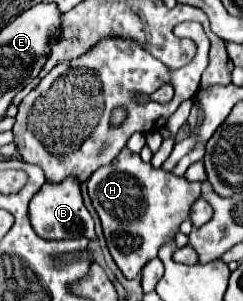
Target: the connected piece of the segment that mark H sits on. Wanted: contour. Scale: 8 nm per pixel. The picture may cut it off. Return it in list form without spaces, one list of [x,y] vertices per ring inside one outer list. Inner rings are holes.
[[[122,148],[110,164],[100,166],[92,174],[88,194],[102,220],[108,250],[128,280],[136,278],[146,262],[156,258],[158,250],[178,234],[180,224],[188,218],[190,206],[200,196],[200,186],[202,182],[190,182],[152,164],[144,164],[128,148]]]

